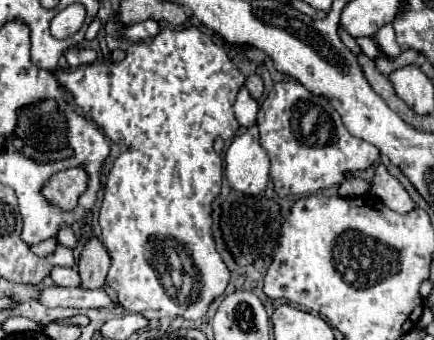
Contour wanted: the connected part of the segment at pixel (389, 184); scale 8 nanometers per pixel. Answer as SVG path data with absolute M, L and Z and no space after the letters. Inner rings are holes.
M384 165L376 167L372 195L376 195L386 207L390 207L396 213L410 213L418 207L408 195L408 191L402 187L402 183L394 175L390 175L390 171Z

